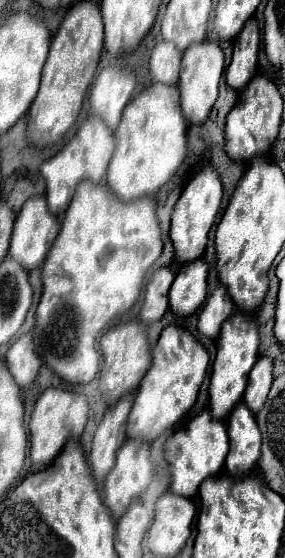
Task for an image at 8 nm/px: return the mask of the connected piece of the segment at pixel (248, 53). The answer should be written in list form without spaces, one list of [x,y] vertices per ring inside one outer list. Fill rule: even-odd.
[[[249,20],[235,40],[233,60],[227,68],[227,84],[233,90],[243,90],[255,76],[259,56],[259,28],[255,20]]]

